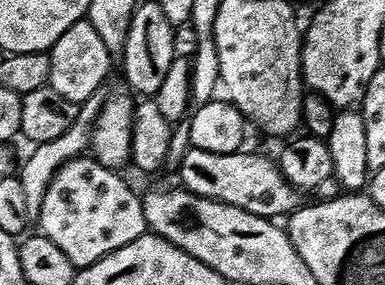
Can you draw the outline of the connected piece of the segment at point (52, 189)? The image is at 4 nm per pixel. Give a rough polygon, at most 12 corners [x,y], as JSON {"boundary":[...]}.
{"boundary":[[95,157],[42,196],[39,233],[77,268],[146,232],[141,195]]}

